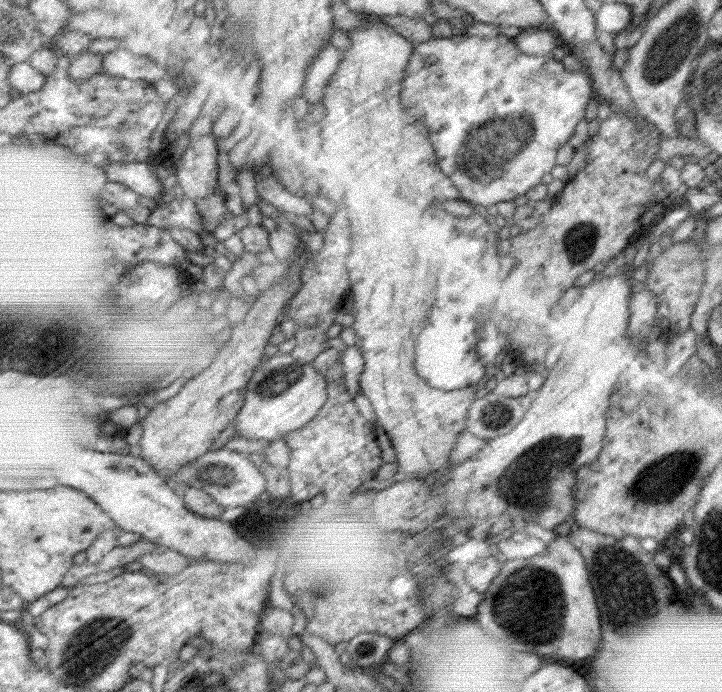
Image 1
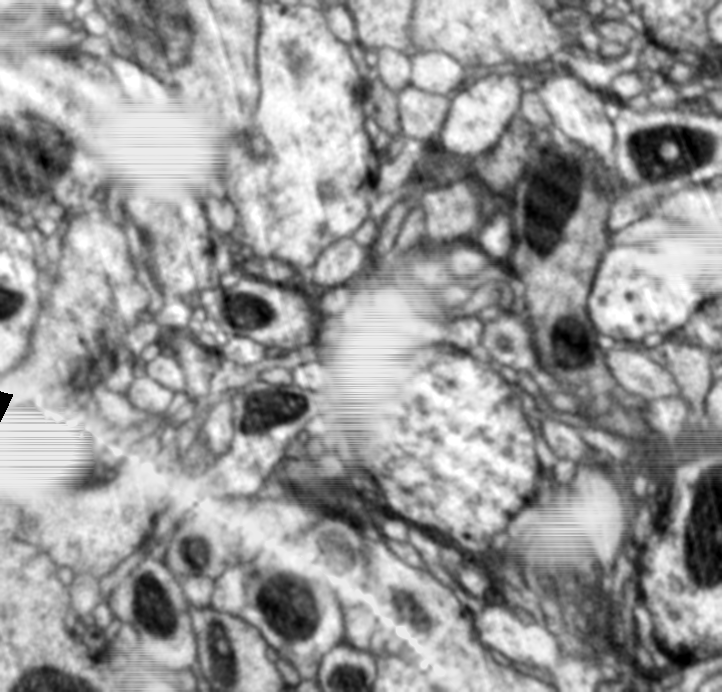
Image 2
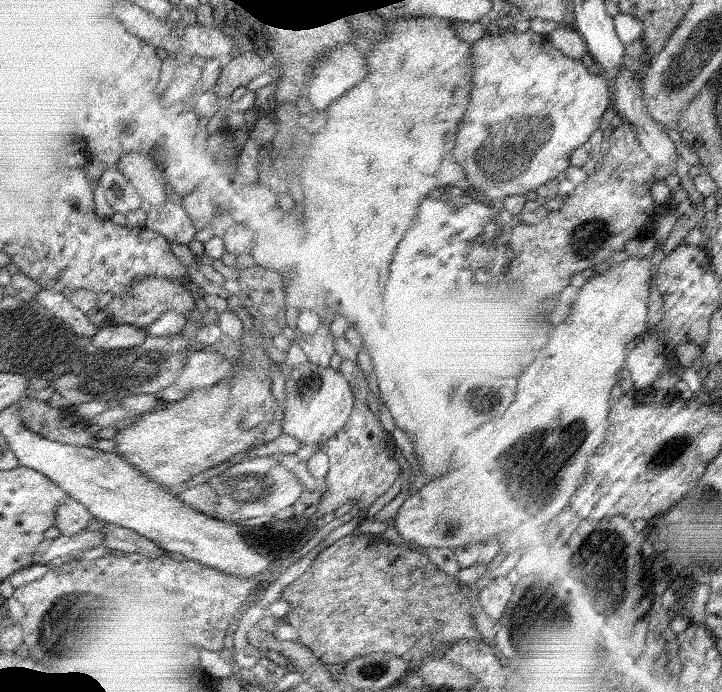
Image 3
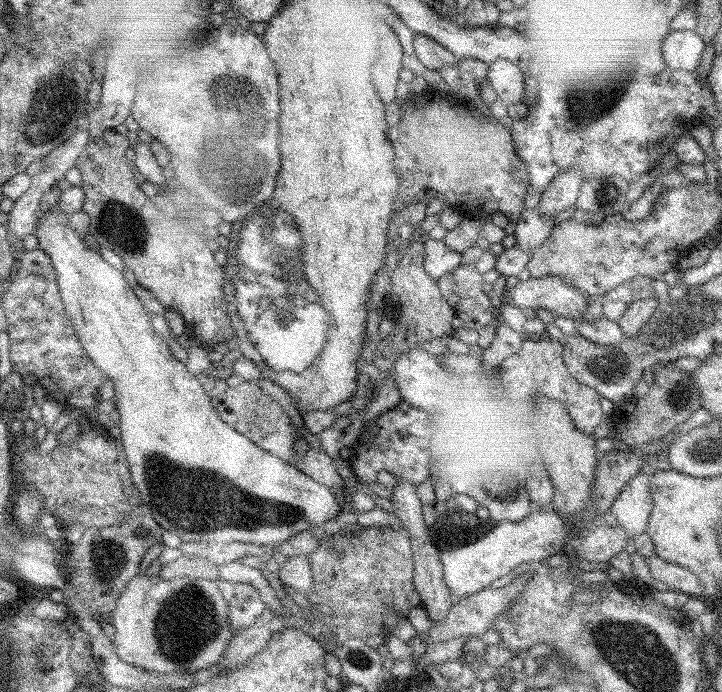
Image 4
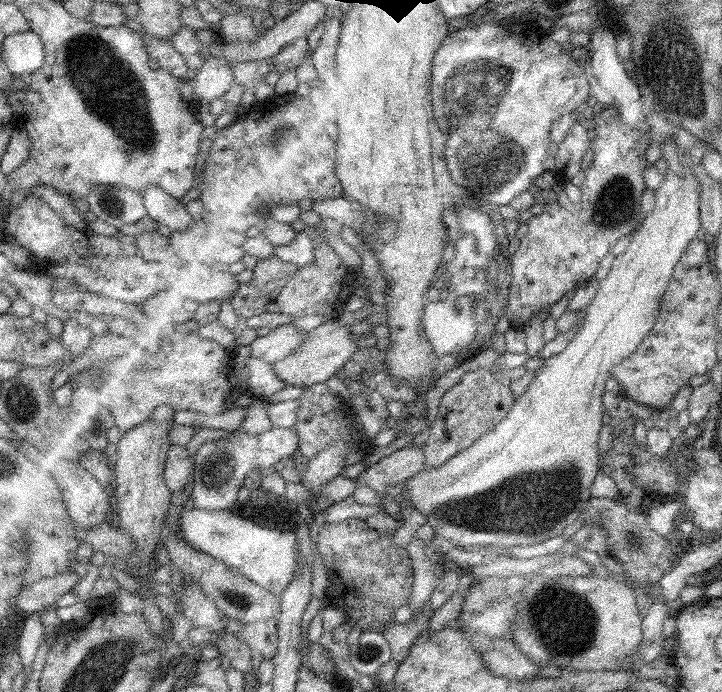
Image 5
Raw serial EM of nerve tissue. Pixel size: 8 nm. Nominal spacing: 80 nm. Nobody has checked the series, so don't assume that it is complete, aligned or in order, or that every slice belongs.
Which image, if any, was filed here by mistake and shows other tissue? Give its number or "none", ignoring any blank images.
2

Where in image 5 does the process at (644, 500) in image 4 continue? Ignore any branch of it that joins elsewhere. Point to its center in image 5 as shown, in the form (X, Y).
(85, 498)

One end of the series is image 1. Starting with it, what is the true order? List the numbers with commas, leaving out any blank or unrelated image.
1, 3, 4, 5

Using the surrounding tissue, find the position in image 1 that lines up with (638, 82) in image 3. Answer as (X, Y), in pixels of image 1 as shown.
(620, 71)

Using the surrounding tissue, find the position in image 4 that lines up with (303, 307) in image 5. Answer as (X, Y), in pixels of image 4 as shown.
(428, 325)

